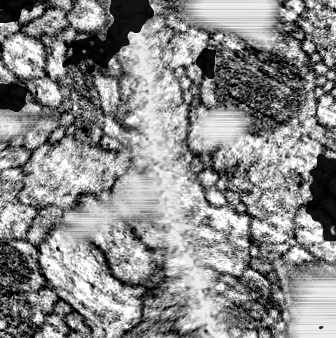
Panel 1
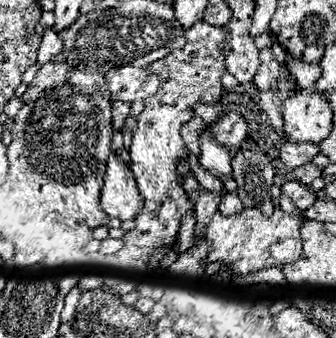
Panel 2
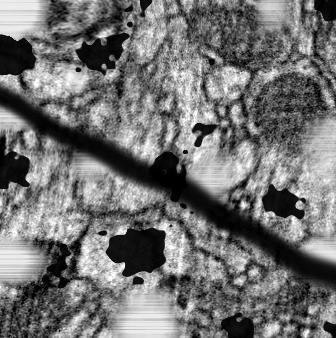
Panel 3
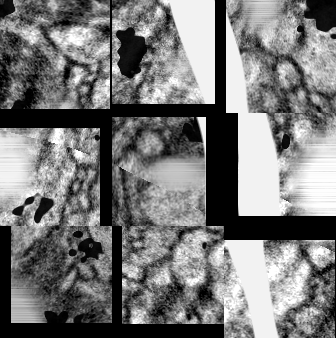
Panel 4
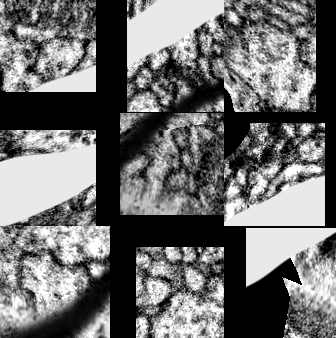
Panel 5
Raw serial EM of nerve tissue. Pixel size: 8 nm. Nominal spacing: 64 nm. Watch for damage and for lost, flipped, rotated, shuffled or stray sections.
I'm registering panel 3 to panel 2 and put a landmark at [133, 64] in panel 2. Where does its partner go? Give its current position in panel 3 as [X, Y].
[227, 63]

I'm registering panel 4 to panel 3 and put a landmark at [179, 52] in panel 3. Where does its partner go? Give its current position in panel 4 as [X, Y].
[143, 14]

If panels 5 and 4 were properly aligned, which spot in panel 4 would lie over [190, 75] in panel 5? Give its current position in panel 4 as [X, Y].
[90, 146]

